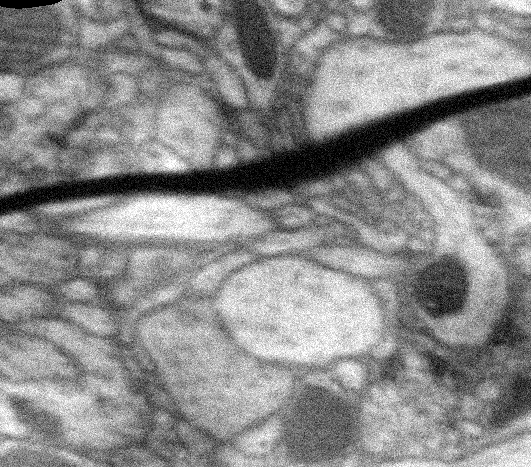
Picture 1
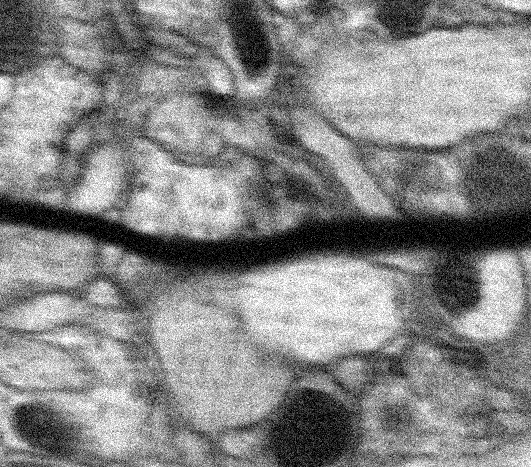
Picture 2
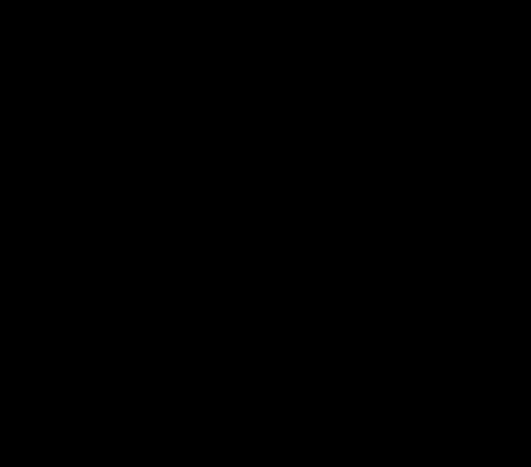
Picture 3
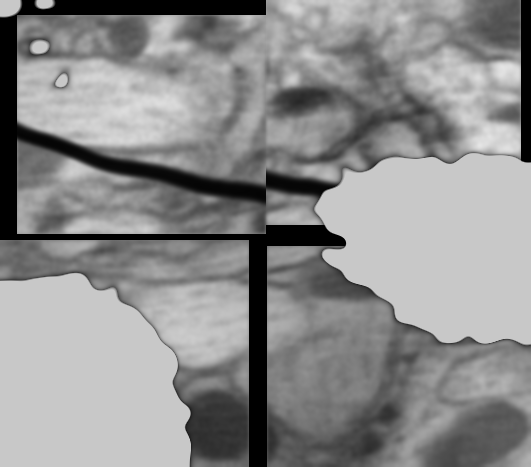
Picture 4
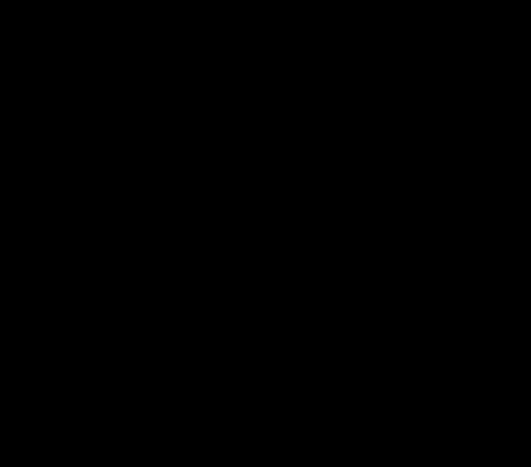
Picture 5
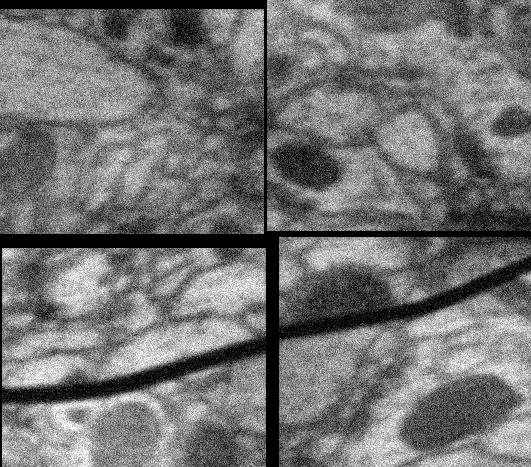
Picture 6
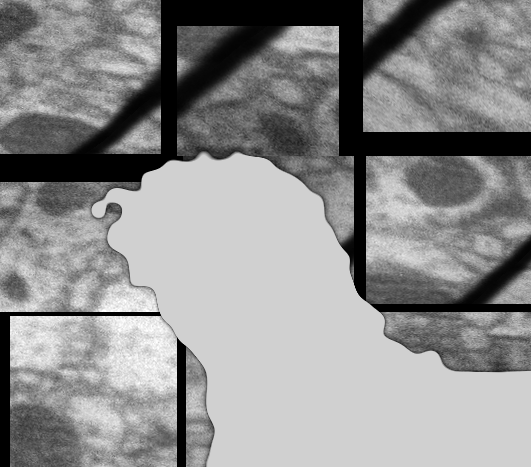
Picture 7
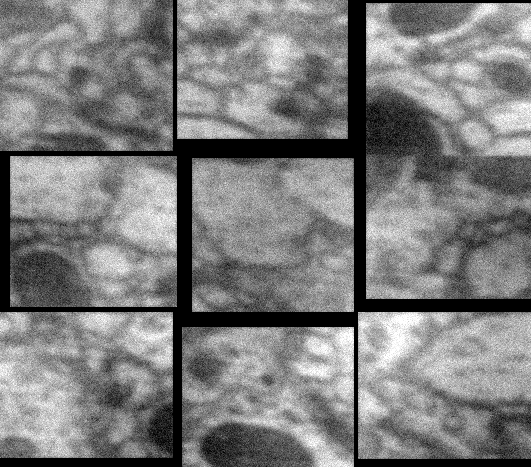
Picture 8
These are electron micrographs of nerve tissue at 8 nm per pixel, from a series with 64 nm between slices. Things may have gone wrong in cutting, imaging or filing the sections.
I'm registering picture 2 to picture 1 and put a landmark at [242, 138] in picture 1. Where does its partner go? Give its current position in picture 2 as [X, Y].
[227, 118]

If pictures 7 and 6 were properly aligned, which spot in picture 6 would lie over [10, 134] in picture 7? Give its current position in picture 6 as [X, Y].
[501, 397]

